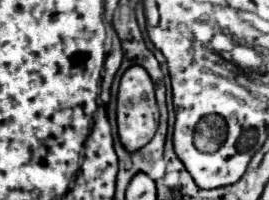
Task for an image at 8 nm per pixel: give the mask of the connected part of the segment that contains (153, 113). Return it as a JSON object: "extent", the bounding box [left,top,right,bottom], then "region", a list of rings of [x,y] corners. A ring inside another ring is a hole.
{"extent":[117,65,159,151],"region":[[[133,65],[123,73],[117,95],[117,127],[121,143],[125,145],[127,151],[137,151],[145,147],[153,139],[157,125],[159,125],[159,107],[155,101],[155,85],[141,65]]]}

